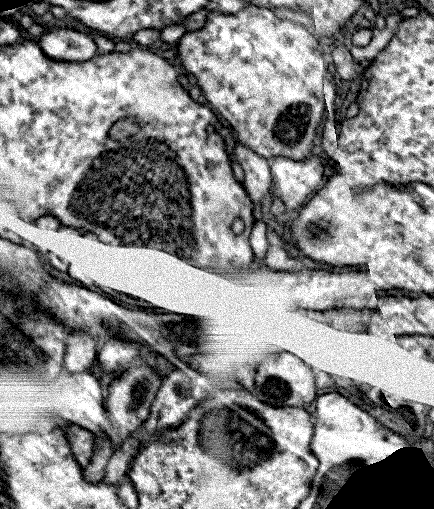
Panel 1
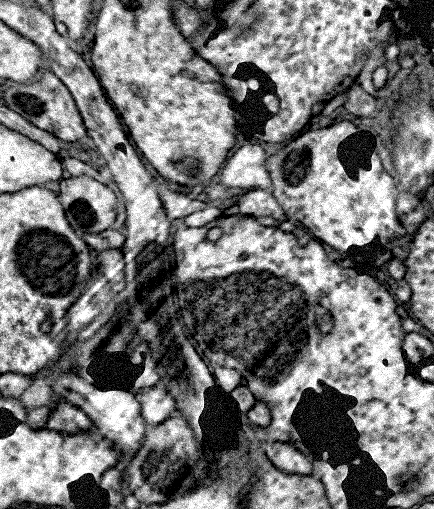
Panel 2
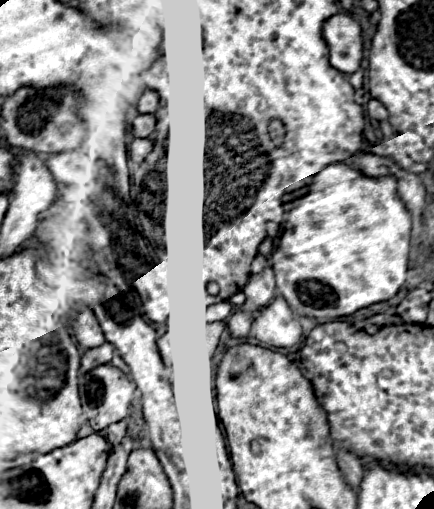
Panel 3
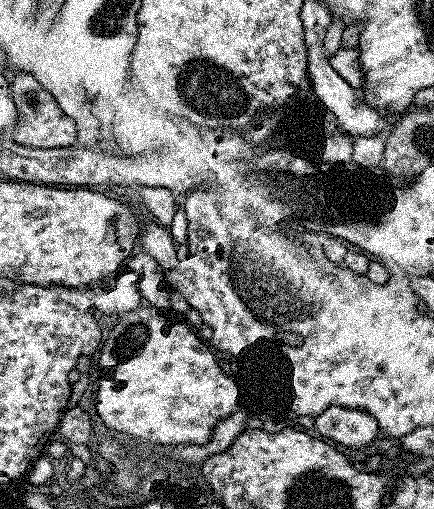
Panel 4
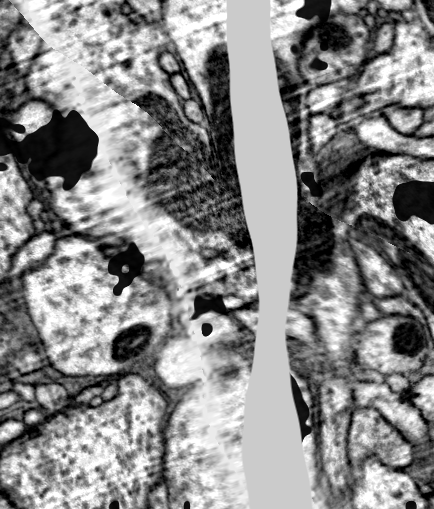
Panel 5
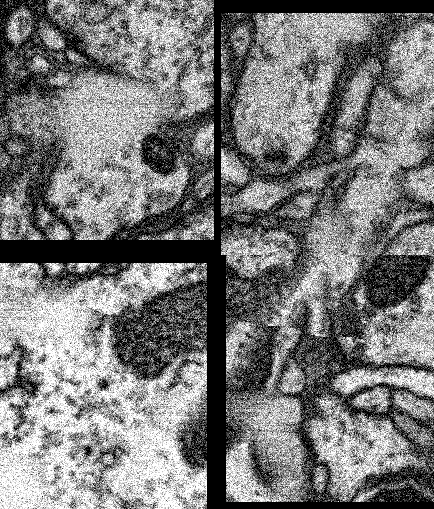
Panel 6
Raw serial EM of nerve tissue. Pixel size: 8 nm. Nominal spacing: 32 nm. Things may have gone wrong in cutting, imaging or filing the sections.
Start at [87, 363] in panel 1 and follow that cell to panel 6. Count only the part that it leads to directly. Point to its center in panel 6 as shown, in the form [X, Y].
[287, 411]

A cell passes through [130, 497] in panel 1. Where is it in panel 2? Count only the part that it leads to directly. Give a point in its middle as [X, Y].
[11, 385]

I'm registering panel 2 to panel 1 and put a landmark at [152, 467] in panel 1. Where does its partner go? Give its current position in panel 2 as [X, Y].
[31, 349]

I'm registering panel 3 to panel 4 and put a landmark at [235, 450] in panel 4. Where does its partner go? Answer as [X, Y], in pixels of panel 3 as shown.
[388, 150]

